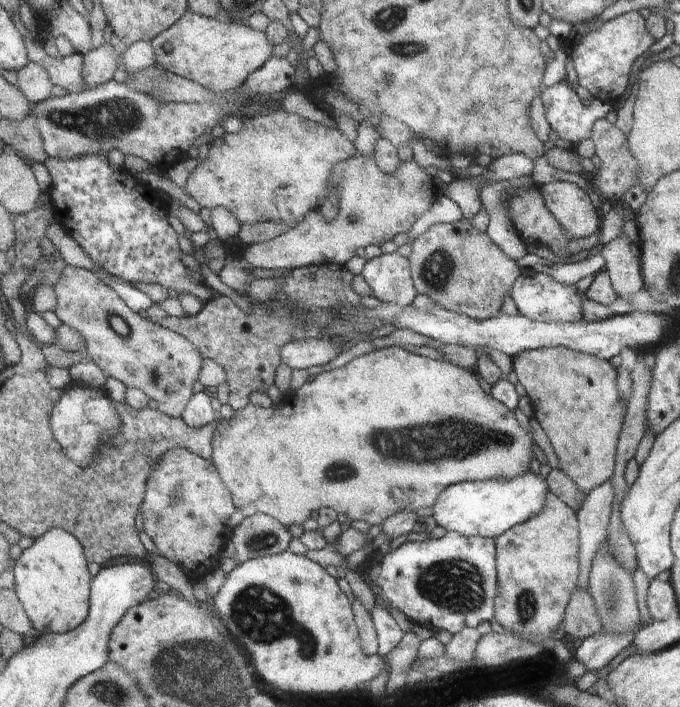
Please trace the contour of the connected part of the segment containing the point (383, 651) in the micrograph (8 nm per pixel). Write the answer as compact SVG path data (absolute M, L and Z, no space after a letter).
M377 603L371 614L378 633L379 655L385 658L391 650L395 650L399 646L405 632L401 630L397 620L391 616L383 604Z

